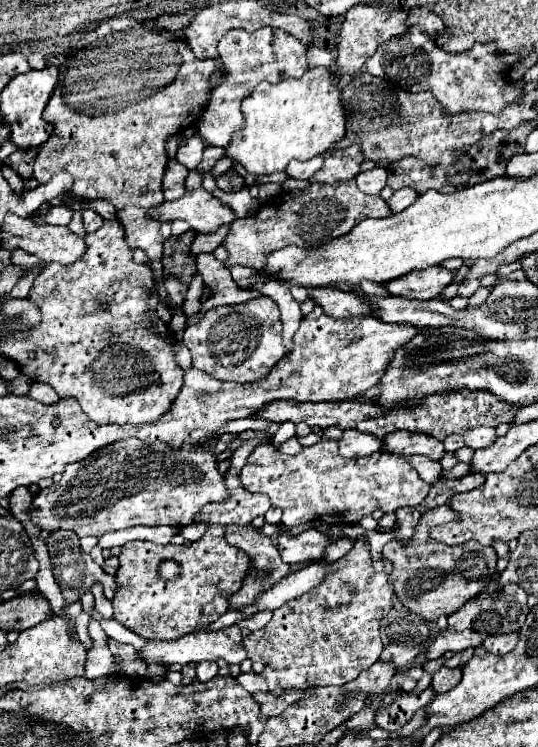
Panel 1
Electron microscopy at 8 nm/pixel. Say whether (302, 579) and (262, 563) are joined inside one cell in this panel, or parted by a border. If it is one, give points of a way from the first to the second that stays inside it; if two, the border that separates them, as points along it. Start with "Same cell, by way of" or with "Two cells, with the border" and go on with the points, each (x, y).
Two cells, with the border (238, 609), (244, 605), (254, 604), (265, 590), (271, 589), (271, 586), (292, 574), (294, 569)

